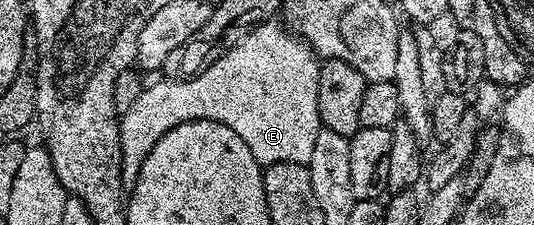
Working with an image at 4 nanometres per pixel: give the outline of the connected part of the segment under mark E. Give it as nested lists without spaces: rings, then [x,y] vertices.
[[[270,20],[260,23],[253,27],[241,41],[235,43],[222,58],[210,62],[200,74],[196,77],[166,77],[166,82],[153,82],[129,107],[124,107],[121,119],[121,153],[123,155],[123,166],[126,171],[140,171],[145,165],[145,159],[148,158],[151,148],[155,148],[155,144],[159,144],[159,140],[163,136],[167,136],[167,132],[171,132],[171,128],[175,128],[184,122],[191,120],[211,120],[212,122],[221,122],[225,126],[230,126],[239,137],[243,140],[243,144],[247,144],[247,148],[251,148],[251,152],[257,158],[257,161],[262,164],[270,162],[303,162],[309,163],[311,160],[311,151],[315,148],[315,136],[319,136],[321,131],[321,117],[319,116],[319,72],[321,71],[321,62],[316,54],[309,46],[309,43],[304,38],[293,33],[292,30],[284,25],[278,24],[276,21]]]

